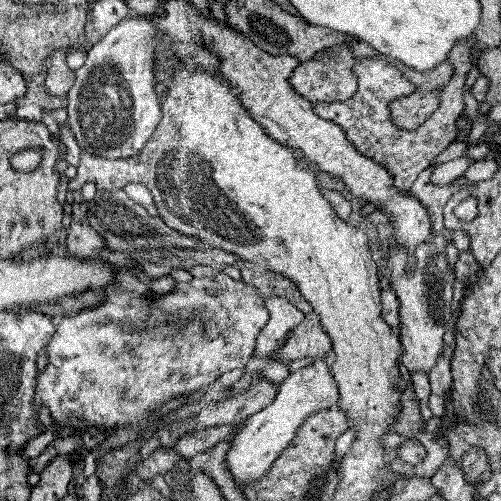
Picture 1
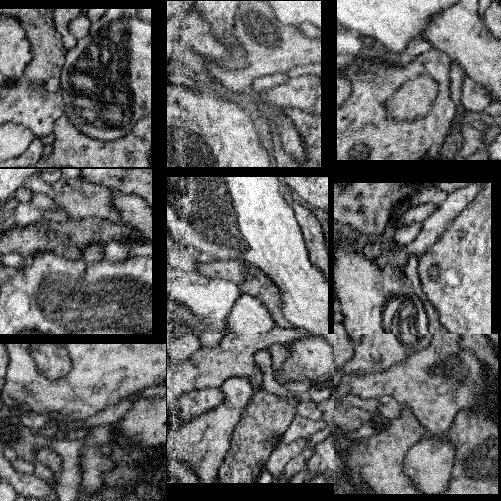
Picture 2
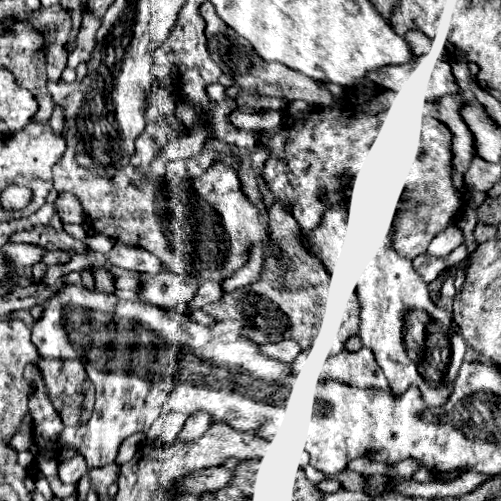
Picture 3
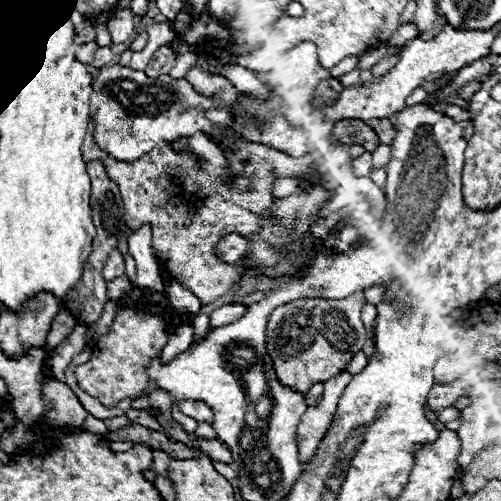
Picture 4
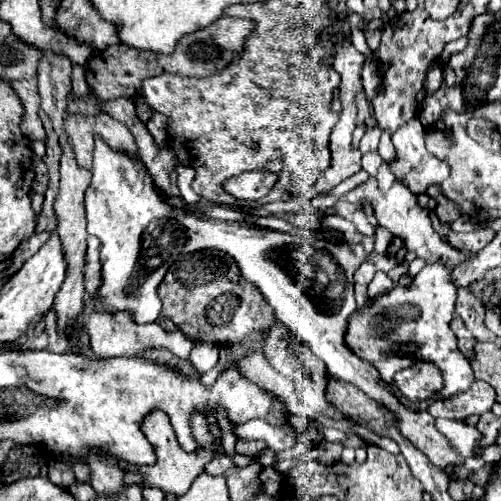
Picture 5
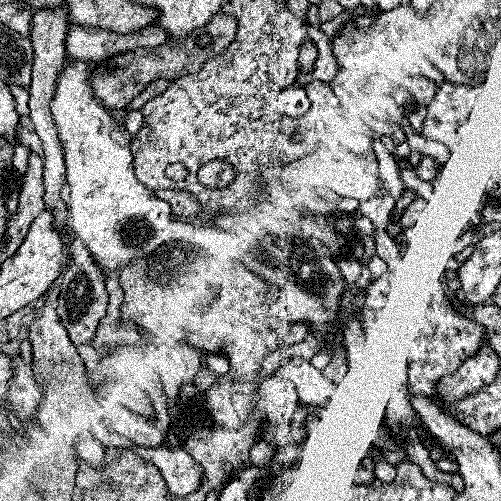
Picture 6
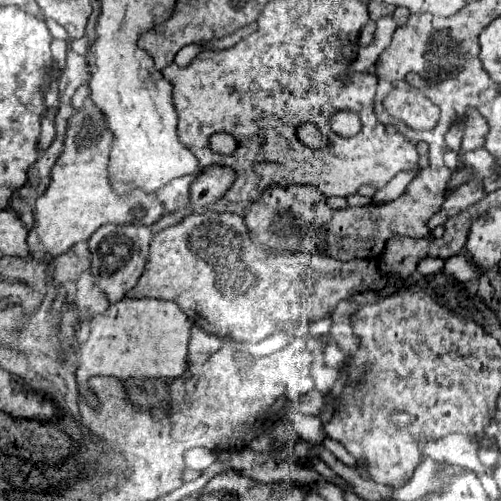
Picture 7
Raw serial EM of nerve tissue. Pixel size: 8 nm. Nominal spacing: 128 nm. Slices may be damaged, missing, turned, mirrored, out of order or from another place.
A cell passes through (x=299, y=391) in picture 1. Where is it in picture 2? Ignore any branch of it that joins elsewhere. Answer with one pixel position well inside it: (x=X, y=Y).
(x=205, y=443)

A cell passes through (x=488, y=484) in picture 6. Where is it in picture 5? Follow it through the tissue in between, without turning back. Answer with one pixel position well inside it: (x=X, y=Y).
(x=123, y=203)

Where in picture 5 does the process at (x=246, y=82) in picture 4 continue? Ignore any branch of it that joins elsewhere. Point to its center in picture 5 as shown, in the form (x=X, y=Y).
(x=386, y=150)

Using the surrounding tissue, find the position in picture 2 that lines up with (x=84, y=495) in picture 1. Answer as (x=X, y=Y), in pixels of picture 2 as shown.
(x=28, y=473)

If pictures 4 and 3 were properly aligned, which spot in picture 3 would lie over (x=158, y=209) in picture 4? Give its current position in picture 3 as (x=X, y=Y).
(x=201, y=90)

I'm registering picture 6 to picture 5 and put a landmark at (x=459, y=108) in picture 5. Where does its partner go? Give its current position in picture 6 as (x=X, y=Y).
(x=451, y=94)

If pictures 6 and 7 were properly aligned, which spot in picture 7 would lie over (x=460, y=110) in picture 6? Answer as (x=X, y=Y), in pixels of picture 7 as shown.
(x=499, y=119)

